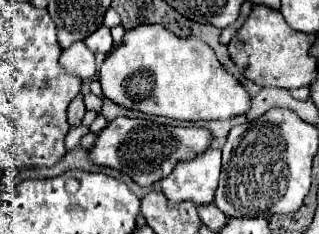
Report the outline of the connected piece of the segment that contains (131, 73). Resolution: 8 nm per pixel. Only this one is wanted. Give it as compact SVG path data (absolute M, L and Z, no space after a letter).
M140 24L128 30L122 42L106 56L100 68L100 84L104 96L124 108L140 110L154 116L168 116L174 120L228 120L246 114L252 106L250 94L218 62L216 54L208 44L194 38L180 38L160 24Z

